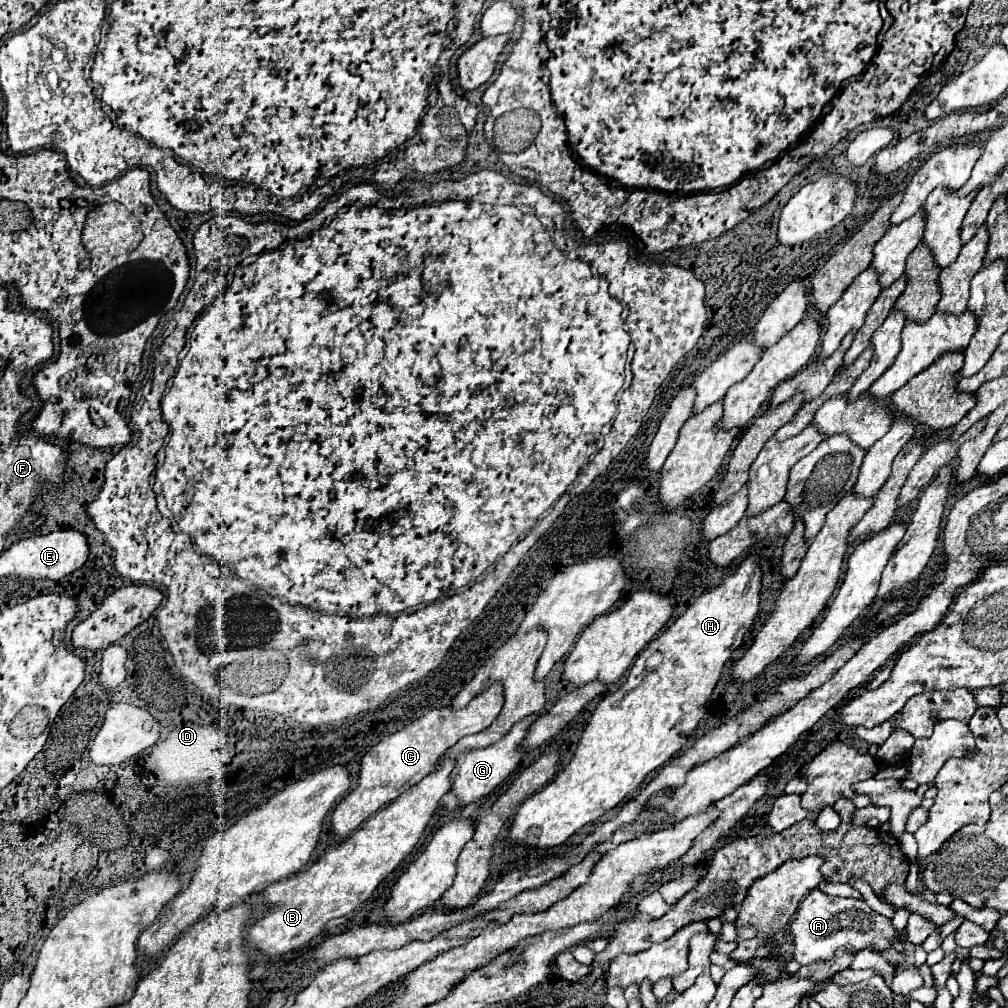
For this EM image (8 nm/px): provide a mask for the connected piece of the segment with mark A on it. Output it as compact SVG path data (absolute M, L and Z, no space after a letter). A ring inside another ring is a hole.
M815 888L799 904L797 916L791 922L791 936L793 958L799 964L811 964L819 960L831 960L835 950L841 946L851 946L855 950L873 946L879 952L885 952L895 940L895 930L889 918L873 912L863 900L833 898Z

